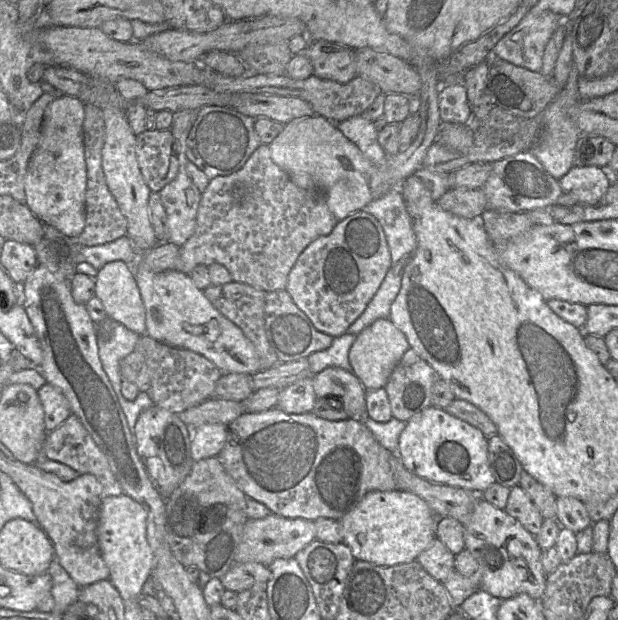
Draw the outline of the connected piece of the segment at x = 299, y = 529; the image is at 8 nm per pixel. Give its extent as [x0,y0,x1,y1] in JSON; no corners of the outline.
[235,512,316,567]

